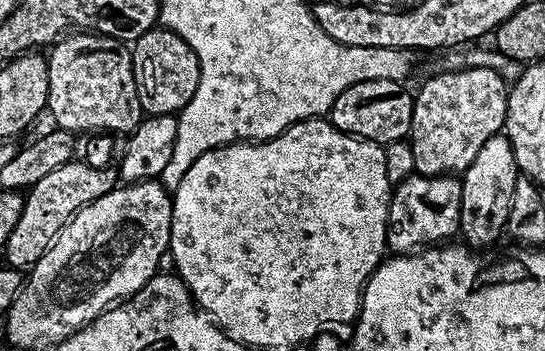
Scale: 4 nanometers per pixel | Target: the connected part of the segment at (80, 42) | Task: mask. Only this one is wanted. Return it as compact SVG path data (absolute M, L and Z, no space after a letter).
M71 31L50 46L46 54L49 71L49 95L46 112L56 126L72 135L130 135L145 116L141 99L137 99L137 83L133 79L130 48L124 42L90 31Z

